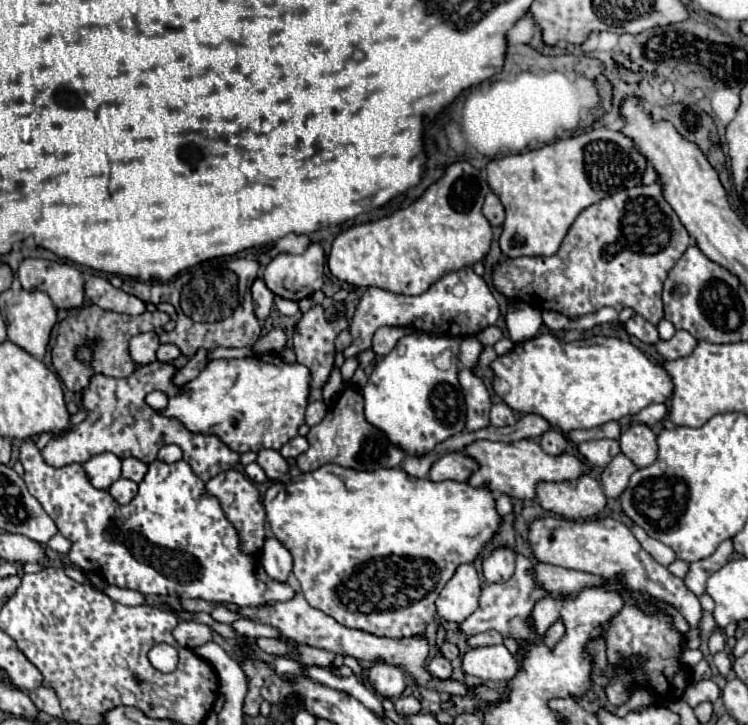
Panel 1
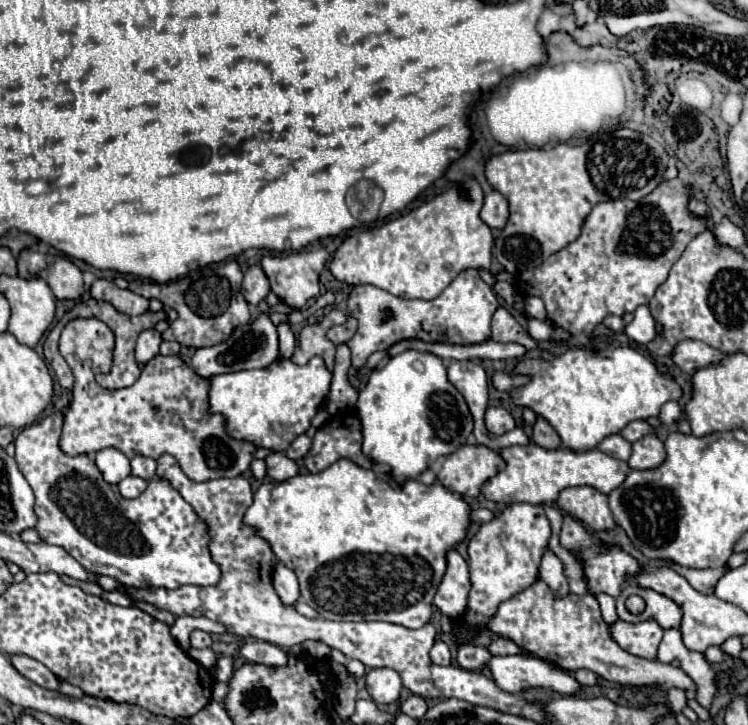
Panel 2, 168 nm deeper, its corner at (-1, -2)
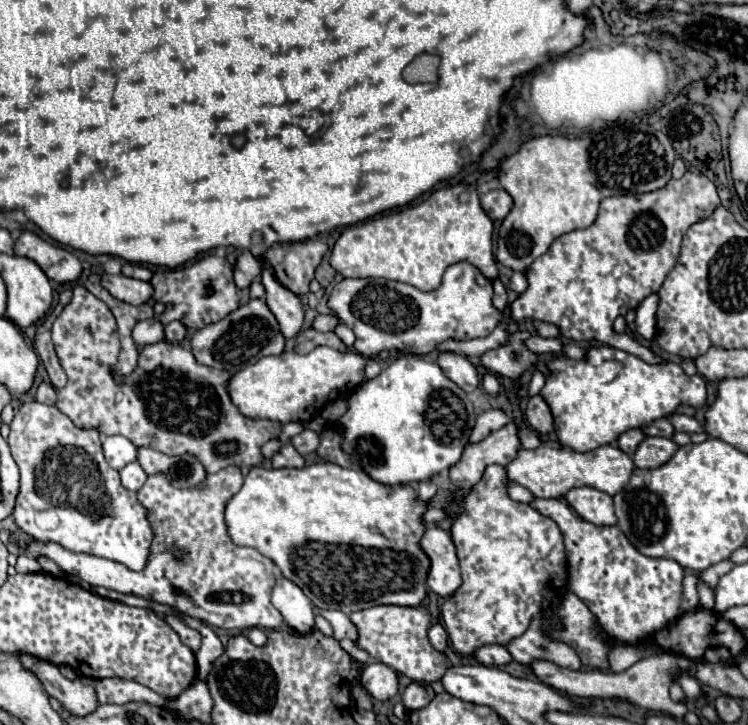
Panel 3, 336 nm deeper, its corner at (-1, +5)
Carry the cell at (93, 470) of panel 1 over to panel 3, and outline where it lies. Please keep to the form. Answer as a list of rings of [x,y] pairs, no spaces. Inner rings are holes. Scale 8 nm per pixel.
[[[107,436],[103,440],[103,452],[105,460],[115,470],[121,470],[129,462],[137,460],[137,448],[125,436]]]

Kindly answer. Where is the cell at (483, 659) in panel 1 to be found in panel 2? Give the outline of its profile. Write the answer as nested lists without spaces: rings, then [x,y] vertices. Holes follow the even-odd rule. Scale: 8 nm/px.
[[[507,655],[507,657],[493,657],[489,661],[489,669],[493,673],[495,683],[507,693],[523,693],[531,687],[551,689],[561,695],[575,695],[581,691],[577,679],[573,679],[561,667],[547,663],[541,657],[521,657],[521,655]]]

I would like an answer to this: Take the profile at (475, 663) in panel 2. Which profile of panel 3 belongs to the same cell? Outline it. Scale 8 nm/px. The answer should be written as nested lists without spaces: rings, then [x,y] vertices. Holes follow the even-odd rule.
[[[485,644],[473,652],[473,658],[485,666],[503,666],[511,662],[509,652],[499,644]]]

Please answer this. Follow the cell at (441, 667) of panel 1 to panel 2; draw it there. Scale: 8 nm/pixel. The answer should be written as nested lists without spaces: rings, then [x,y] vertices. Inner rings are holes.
[[[437,641],[431,647],[431,661],[437,665],[449,665],[451,663],[451,655],[449,655],[449,647],[443,641]]]

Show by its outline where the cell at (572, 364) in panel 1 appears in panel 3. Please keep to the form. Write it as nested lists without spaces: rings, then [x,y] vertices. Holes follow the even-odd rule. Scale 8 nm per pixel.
[[[591,346],[585,352],[583,360],[571,360],[567,356],[555,356],[547,362],[549,376],[545,376],[545,386],[541,390],[543,400],[549,404],[551,414],[555,418],[555,432],[563,446],[573,448],[575,452],[589,452],[597,446],[611,444],[617,440],[617,436],[629,428],[643,428],[651,424],[657,418],[669,416],[675,412],[679,404],[689,406],[705,406],[707,390],[701,376],[687,376],[683,368],[675,362],[663,362],[663,364],[647,364],[641,358],[609,348],[609,346]]]

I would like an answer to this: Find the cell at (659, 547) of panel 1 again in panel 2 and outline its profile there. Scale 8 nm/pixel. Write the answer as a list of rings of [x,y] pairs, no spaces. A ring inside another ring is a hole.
[[[669,563],[679,575],[683,575],[699,593],[703,595],[711,595],[713,589],[715,589],[715,583],[721,579],[721,575],[727,571],[727,567],[719,567],[719,569],[703,569],[703,571],[697,571],[697,569],[687,569],[687,567],[681,567],[681,565],[673,565]]]

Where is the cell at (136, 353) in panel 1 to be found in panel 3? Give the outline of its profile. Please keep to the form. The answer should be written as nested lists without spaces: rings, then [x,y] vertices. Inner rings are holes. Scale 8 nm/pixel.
[[[157,318],[141,320],[133,328],[133,342],[137,346],[149,346],[149,344],[155,344],[161,340],[163,340],[163,324]]]

